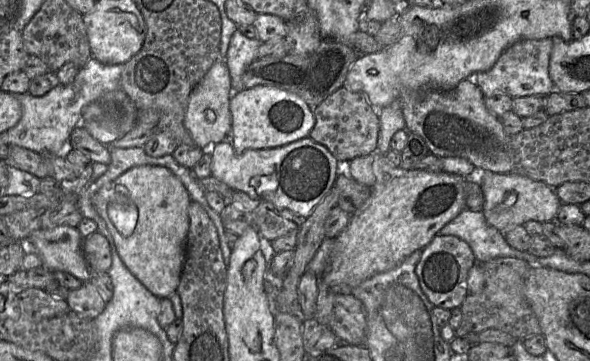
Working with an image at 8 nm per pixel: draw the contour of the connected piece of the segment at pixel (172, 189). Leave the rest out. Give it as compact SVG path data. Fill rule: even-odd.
M155 165L127 170L92 197L92 204L105 221L122 262L160 299L175 293L180 282L186 256L190 202L190 195L177 176L166 167Z

